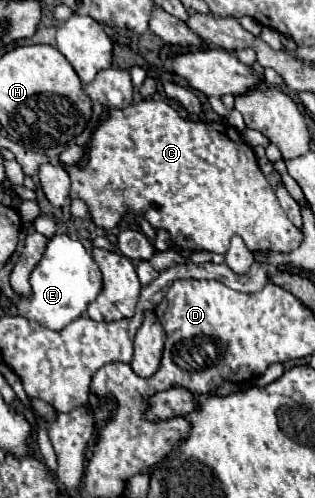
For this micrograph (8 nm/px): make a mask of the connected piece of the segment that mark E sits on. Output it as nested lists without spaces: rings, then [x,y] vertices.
[[[56,234],[48,242],[44,258],[34,268],[30,284],[32,294],[20,296],[16,302],[18,314],[54,332],[60,332],[72,320],[80,318],[86,312],[88,304],[96,300],[96,296],[102,290],[102,272],[94,258],[86,252],[86,248],[78,240],[72,240],[68,234]]]

